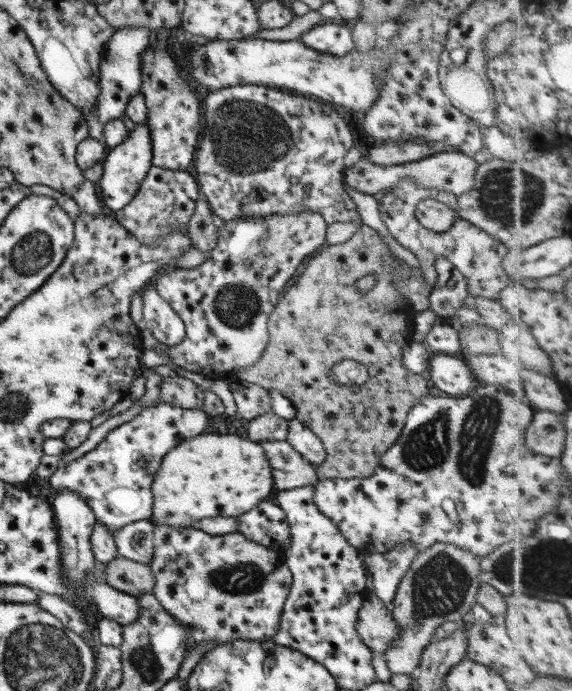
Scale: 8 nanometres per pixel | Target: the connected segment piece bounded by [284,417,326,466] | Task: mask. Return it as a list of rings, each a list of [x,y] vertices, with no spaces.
[[[295,417],[288,421],[284,442],[287,442],[293,451],[297,451],[303,460],[307,460],[309,466],[319,466],[324,462],[326,455],[322,443]]]

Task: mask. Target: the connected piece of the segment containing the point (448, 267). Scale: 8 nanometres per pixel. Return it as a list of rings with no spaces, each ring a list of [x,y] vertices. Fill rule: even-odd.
[[[438,258],[432,264],[434,284],[427,297],[428,308],[441,320],[448,319],[462,305],[468,295],[465,278],[446,258]]]

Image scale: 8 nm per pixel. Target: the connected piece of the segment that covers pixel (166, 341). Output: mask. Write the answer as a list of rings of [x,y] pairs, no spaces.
[[[146,286],[141,292],[142,321],[159,343],[169,346],[179,344],[184,337],[184,324],[176,312],[165,302],[154,287]]]

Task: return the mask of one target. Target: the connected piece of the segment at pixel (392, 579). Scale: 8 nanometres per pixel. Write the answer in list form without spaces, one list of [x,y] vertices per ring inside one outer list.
[[[411,542],[393,545],[382,553],[365,552],[362,554],[364,569],[371,575],[373,589],[371,592],[382,600],[391,602],[399,581],[404,579],[407,570],[418,550]]]

